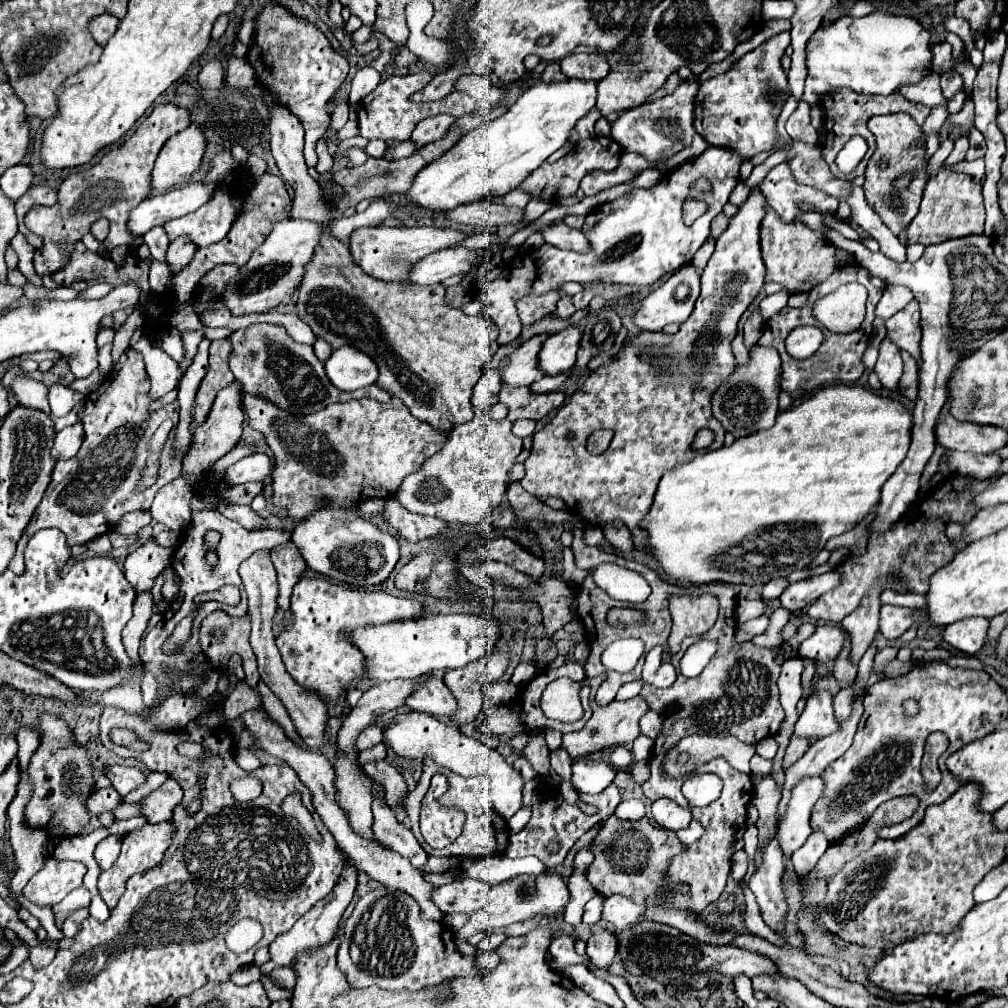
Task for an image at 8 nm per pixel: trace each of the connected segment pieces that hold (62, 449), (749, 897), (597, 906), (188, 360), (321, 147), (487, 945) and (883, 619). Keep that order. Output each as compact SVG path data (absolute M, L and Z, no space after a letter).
M74 424L74 426L68 426L62 432L58 432L54 438L54 446L52 446L54 460L60 462L60 460L68 460L68 458L76 456L78 448L82 446L82 438L84 438L82 424Z
M742 882L740 886L744 888L744 900L746 900L746 928L748 928L748 932L750 932L750 934L754 932L756 936L766 938L768 942L772 942L772 944L776 944L776 946L784 946L786 942L784 942L782 938L778 938L778 936L764 924L764 920L760 918L760 910L758 910L758 904L756 904L756 900L754 900L754 894L746 888L744 882Z
M596 894L594 898L587 902L584 908L582 921L585 924L593 925L602 918L603 897Z
M194 330L194 332L180 332L180 338L182 338L182 344L184 344L184 360L180 362L184 372L188 370L188 366L192 364L194 356L196 356L196 348L200 344L204 336L204 330Z
M320 140L318 142L318 148L316 148L316 152L318 152L318 164L316 164L316 170L318 170L318 174L328 174L330 172L330 168L332 168L332 156L328 154L328 146L326 146L326 142L324 140Z
M492 932L492 934L488 934L480 944L478 944L478 948L482 950L482 952L492 952L492 950L496 950L498 948L498 944L502 944L504 942L504 934L496 934L496 932Z
M882 606L880 608L880 634L888 640L896 640L900 634L904 634L914 620L928 620L924 610L914 608L900 608L900 606Z

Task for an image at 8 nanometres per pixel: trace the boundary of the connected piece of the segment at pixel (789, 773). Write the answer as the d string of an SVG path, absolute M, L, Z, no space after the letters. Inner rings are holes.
M860 690L852 702L852 714L848 720L844 720L838 728L838 732L834 732L834 736L826 736L822 740L818 740L814 746L810 746L810 750L794 764L786 770L786 788L784 788L784 794L782 794L782 800L780 800L780 816L784 814L786 810L786 804L790 800L790 790L792 786L804 778L804 776L820 776L822 770L834 762L836 758L840 758L850 746L852 746L852 738L856 734L856 728L858 728L858 722L862 718L862 712L864 712L864 706L862 706L862 700L864 700L864 692Z

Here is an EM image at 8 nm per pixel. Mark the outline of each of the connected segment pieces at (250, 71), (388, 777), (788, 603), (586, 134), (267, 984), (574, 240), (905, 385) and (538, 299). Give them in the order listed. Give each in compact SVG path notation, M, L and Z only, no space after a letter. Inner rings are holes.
M230 58L230 86L236 88L248 88L256 84L256 76L254 76L254 68L242 60L242 58Z
M376 760L376 762L364 764L364 772L386 790L386 800L396 810L398 822L406 822L406 810L404 810L402 802L404 802L408 788L406 788L402 774L386 760Z
M836 570L828 572L828 574L822 574L822 576L812 576L812 578L802 580L802 582L794 582L780 596L782 608L786 608L788 612L804 610L810 602L818 600L824 592L838 586L838 582L840 582L840 574Z
M594 106L586 116L582 116L582 120L578 120L578 124L576 124L576 130L578 130L580 138L590 138L590 136L594 136L594 124L596 124L596 120L600 120L600 118L602 118L602 114L598 112L596 106Z
M264 976L261 983L262 986L264 986L264 990L266 990L266 994L268 994L268 998L270 998L272 1002L274 1002L274 1000L290 1000L292 990L290 990L290 988L282 988L282 986L274 984L274 982L270 980L270 976Z
M552 222L540 228L544 242L554 244L556 248L566 248L566 250L576 250L576 252L588 252L588 240L580 230L574 230L566 226L564 222Z
M902 350L902 358L904 358L904 374L900 380L900 394L914 402L918 398L918 364L906 350Z
M548 292L542 296L536 294L528 294L522 300L518 300L518 316L526 326L536 324L538 320L542 320L544 316L548 316L548 312L552 312L556 308L556 302L562 298L562 292Z

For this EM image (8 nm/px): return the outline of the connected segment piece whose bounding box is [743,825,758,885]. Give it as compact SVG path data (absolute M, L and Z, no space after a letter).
M747 825L743 836L744 850L749 857L748 872L745 875L745 882L749 885L750 878L754 872L754 856L758 847L758 829L755 825Z

